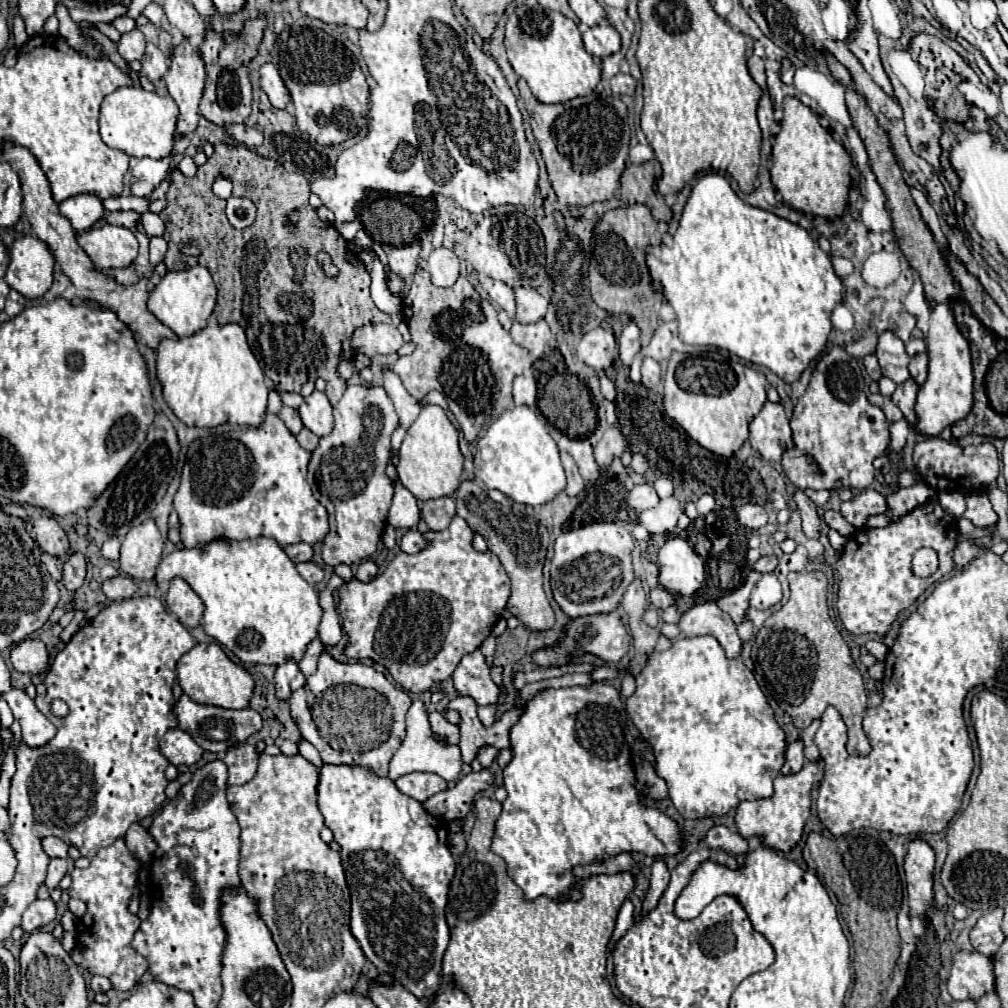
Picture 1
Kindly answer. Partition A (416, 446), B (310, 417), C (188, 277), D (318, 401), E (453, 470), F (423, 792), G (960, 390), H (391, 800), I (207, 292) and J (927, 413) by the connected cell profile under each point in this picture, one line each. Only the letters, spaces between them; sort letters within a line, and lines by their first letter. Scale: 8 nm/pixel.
A E
B D
C I
F
G J
H

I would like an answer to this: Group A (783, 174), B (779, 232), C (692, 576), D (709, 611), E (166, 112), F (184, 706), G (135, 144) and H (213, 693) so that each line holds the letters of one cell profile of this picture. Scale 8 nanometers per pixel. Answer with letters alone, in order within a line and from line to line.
A
B
C
D
E G
F
H

